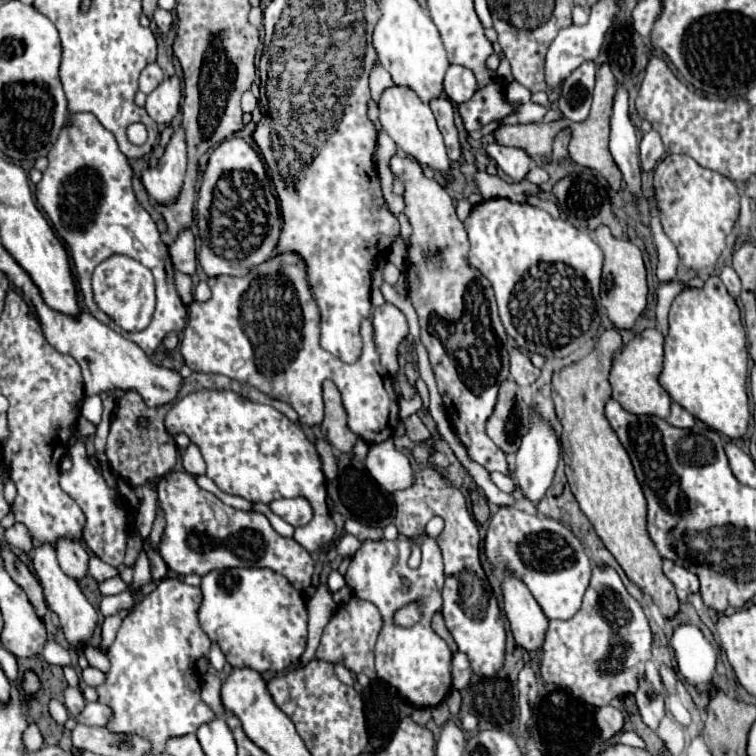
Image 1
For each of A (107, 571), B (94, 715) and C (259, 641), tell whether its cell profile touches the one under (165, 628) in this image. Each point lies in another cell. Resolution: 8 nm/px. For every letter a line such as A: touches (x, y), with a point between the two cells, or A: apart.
A: apart
B: touches (108, 709)
C: touches (197, 617)

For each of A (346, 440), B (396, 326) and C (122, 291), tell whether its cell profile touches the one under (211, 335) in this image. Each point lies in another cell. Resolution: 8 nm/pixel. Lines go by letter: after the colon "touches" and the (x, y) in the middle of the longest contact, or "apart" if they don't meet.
A: touches (341, 404)
B: touches (376, 350)
C: apart

